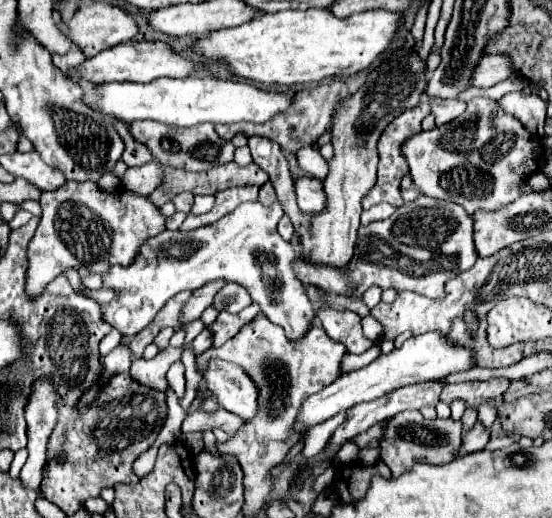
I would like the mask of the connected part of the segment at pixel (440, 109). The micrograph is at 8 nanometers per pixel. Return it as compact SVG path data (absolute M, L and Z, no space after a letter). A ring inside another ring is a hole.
M434 100L432 114L436 116L436 126L442 126L454 118L458 118L466 110L466 102L460 100Z

